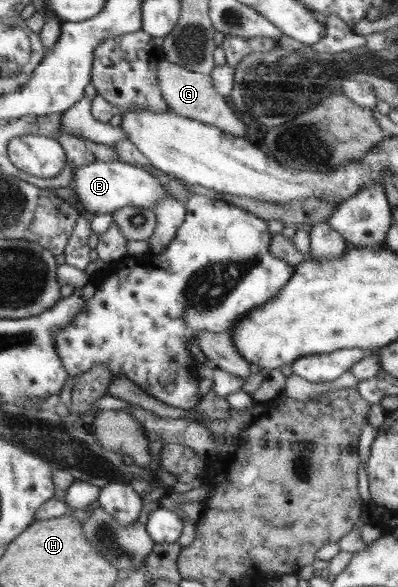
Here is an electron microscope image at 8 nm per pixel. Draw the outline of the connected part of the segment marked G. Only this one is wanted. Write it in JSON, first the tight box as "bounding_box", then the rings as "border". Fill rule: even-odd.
{"bounding_box":[157,59,248,138],"border":[[[161,59],[157,76],[164,101],[172,112],[244,138],[248,129],[247,125],[236,117],[224,96],[218,95],[218,92],[213,88],[213,81],[209,74],[189,71],[180,65]]]}

